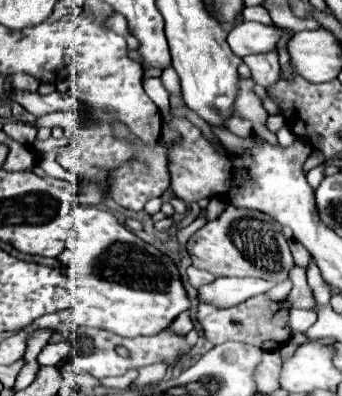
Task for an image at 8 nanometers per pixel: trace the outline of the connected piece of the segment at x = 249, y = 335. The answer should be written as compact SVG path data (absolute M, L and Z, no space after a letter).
M259 294L237 306L231 306L231 308L215 308L209 304L199 304L197 322L201 324L205 338L215 346L223 344L225 340L235 340L235 342L245 342L245 344L257 346L261 350L273 350L273 348L279 348L281 344L285 344L291 336L291 328L287 324L289 308L291 306L287 300L271 302L271 300L267 300L265 294Z

